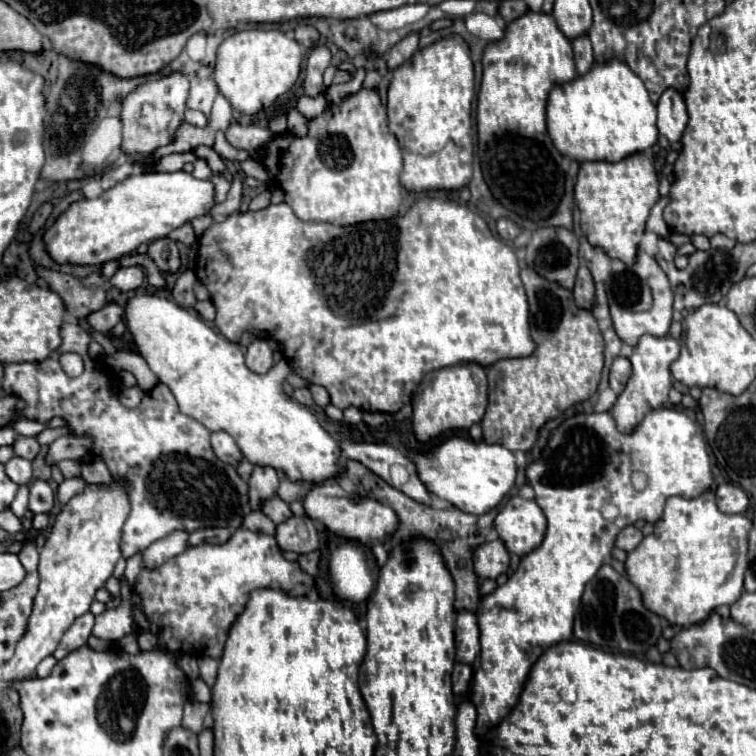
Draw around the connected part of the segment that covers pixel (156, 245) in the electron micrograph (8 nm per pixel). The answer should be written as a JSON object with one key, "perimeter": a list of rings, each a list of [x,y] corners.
{"perimeter":[[[161,237],[155,239],[153,243],[149,243],[149,251],[151,259],[155,261],[155,265],[161,271],[177,271],[179,269],[179,249],[175,245],[175,241],[171,241],[169,237]]]}

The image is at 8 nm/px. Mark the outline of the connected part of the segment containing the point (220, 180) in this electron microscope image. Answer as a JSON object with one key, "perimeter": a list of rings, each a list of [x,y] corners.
{"perimeter":[[[217,173],[211,175],[209,181],[215,185],[215,203],[223,203],[227,197],[227,191],[229,191],[229,181]]]}

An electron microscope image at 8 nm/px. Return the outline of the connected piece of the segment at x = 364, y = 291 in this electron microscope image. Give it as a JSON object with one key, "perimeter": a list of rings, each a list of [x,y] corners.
{"perimeter":[[[421,197],[417,199],[405,215],[397,215],[391,219],[381,221],[367,221],[357,225],[331,225],[331,223],[317,223],[317,221],[299,221],[287,203],[269,205],[261,211],[235,211],[225,221],[213,223],[201,237],[199,237],[199,251],[197,251],[197,265],[195,265],[197,279],[207,287],[211,301],[217,309],[215,327],[229,339],[239,341],[243,331],[253,333],[263,339],[273,339],[281,343],[283,357],[291,365],[291,369],[307,379],[309,383],[323,385],[329,395],[331,403],[339,409],[349,405],[359,407],[361,411],[381,411],[381,413],[397,413],[405,403],[409,403],[413,391],[421,383],[423,375],[447,365],[473,361],[479,365],[491,365],[499,359],[507,357],[527,357],[533,353],[535,343],[529,335],[529,307],[525,289],[519,279],[519,263],[515,251],[493,235],[485,219],[469,209],[463,203],[441,199],[441,197]]]}

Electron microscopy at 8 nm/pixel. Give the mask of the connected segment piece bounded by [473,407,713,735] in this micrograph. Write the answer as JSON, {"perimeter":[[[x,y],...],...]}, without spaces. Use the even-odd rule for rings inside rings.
{"perimeter":[[[675,407],[653,409],[637,427],[633,427],[631,433],[621,433],[609,411],[577,413],[553,429],[541,457],[527,465],[527,485],[533,487],[535,501],[547,517],[543,543],[521,557],[517,571],[505,585],[499,585],[493,593],[481,597],[477,613],[481,629],[481,663],[473,675],[473,703],[477,707],[479,735],[485,735],[487,729],[499,725],[517,705],[529,669],[539,655],[547,647],[571,639],[573,617],[581,603],[585,585],[593,579],[605,559],[611,557],[619,531],[637,519],[655,523],[663,513],[667,497],[697,497],[707,491],[711,483],[713,475],[703,429],[685,410]],[[605,499],[613,499],[621,509],[621,515],[613,523],[605,521],[599,513]]]}

